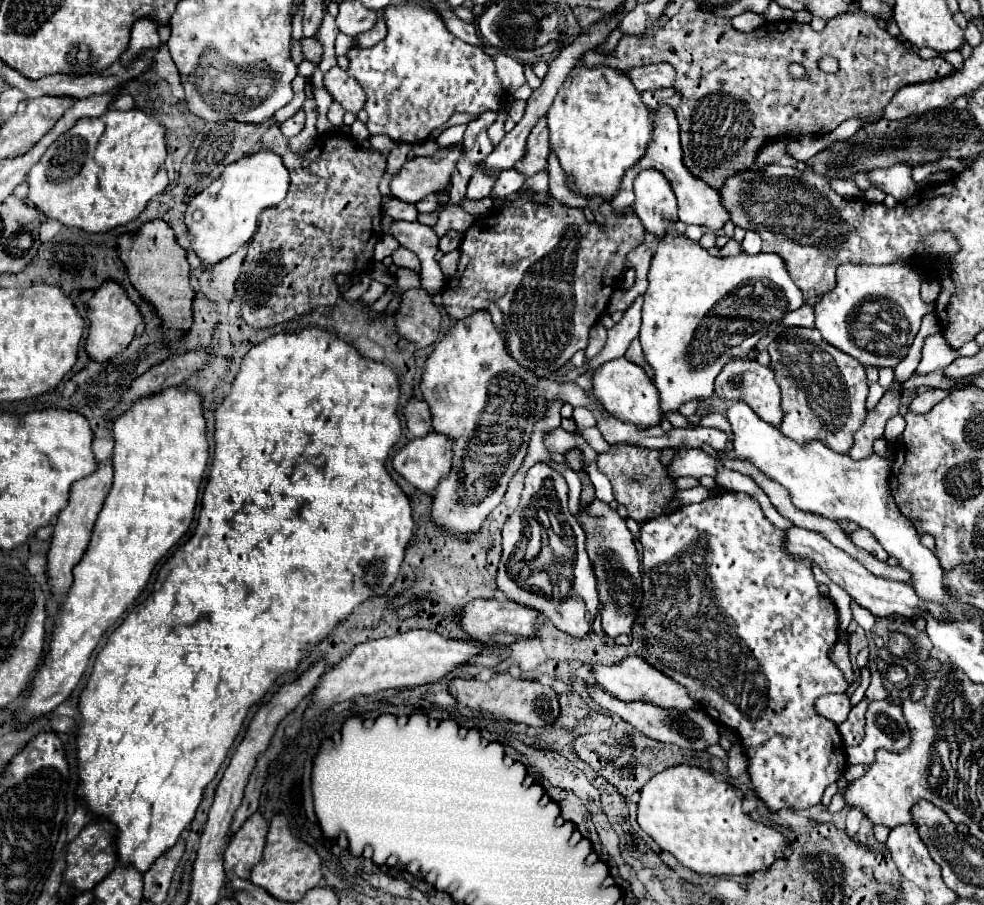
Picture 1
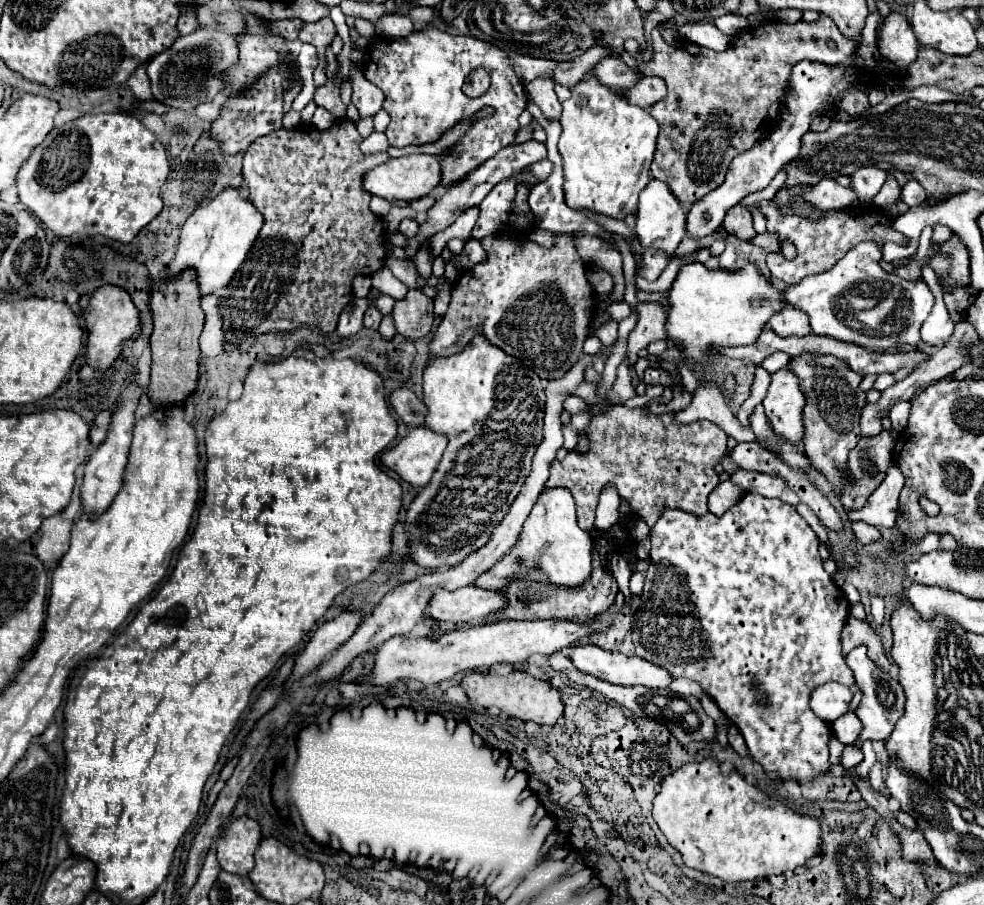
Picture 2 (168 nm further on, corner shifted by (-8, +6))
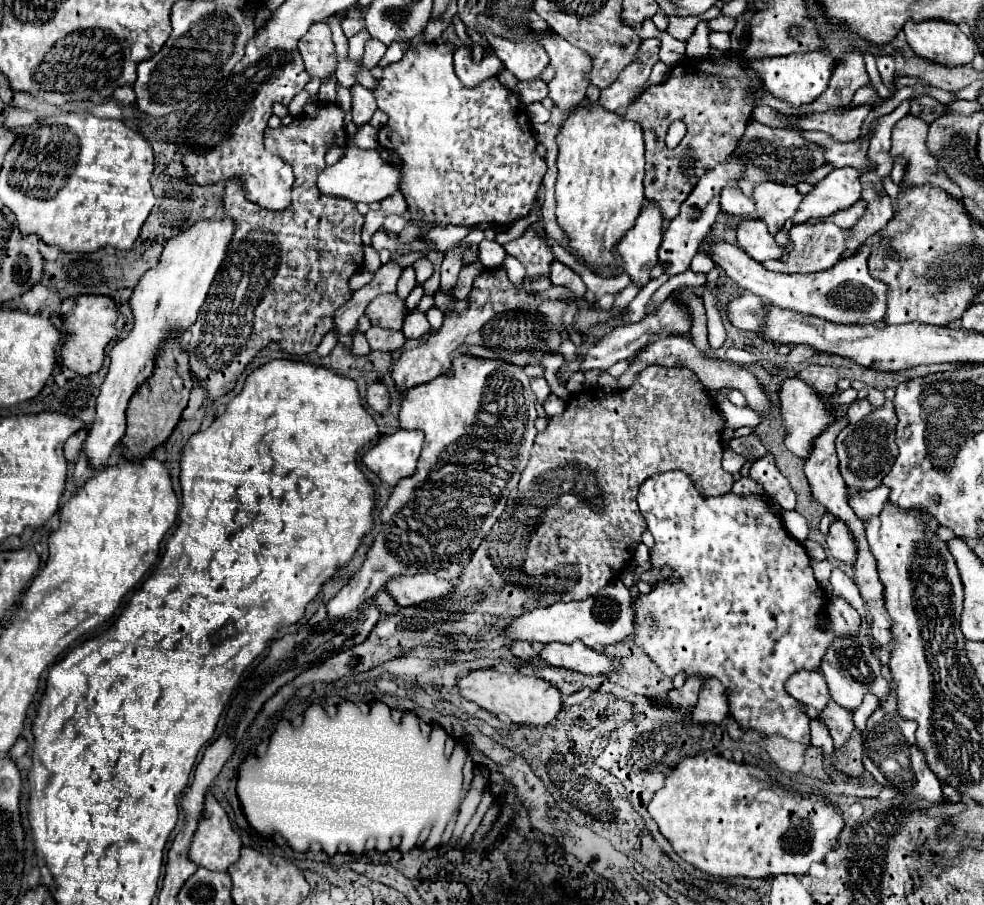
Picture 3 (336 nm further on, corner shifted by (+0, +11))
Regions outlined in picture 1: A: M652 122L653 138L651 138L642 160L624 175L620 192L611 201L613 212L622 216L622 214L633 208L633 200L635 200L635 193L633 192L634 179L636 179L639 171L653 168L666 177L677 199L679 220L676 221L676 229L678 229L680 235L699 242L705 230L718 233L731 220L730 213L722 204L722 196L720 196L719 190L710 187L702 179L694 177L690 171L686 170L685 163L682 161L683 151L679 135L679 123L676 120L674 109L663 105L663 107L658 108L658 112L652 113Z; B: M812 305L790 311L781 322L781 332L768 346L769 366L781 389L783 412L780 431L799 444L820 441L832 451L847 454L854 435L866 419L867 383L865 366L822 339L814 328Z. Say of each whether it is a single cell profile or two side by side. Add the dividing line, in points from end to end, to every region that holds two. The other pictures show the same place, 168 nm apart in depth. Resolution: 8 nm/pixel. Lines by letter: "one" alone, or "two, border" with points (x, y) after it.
A: two, border (678, 220), (685, 224), (699, 224), (705, 229)
B: two, border (813, 328), (796, 326), (781, 330)

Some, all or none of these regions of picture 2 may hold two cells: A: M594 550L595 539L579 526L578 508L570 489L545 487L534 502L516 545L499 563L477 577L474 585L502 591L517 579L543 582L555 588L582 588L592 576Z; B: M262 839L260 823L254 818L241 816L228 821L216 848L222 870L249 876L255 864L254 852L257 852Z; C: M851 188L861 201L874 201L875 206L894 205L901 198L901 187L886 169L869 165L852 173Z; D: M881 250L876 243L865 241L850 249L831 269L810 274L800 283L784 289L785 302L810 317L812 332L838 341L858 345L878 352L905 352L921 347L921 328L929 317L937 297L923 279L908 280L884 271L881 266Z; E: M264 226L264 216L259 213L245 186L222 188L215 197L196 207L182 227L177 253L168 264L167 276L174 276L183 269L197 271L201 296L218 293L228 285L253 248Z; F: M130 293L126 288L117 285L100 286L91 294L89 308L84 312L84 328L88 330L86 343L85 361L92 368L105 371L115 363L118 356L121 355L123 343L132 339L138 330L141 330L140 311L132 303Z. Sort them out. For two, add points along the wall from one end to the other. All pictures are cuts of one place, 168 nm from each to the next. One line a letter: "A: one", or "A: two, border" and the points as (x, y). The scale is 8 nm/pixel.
A: one
B: one
C: two, border (890, 173), (882, 186), (873, 198)
D: one
E: one
F: one

